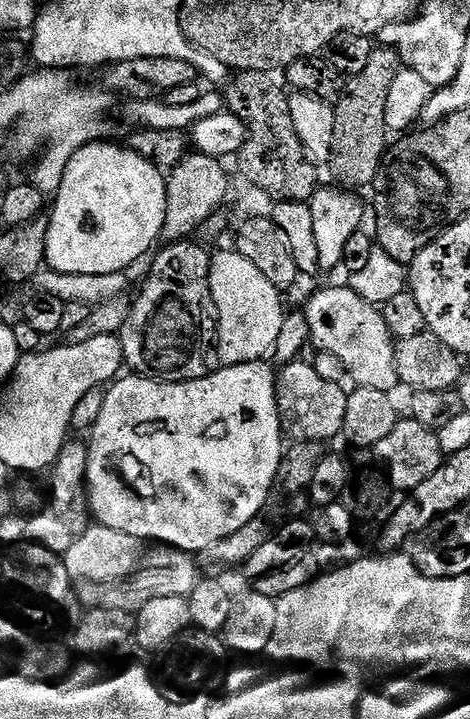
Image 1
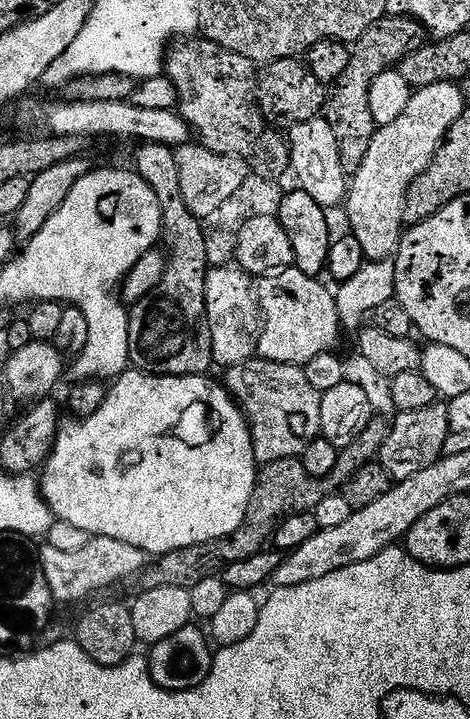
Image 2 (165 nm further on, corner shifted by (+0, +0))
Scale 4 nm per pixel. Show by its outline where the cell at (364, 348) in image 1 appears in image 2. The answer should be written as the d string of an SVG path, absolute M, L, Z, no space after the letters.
M294 266L285 268L283 272L259 277L254 288L262 313L262 331L260 341L256 344L259 359L279 364L303 366L310 362L310 358L318 358L318 354L333 351L337 347L335 344L340 340L342 327L336 298L332 288L328 289L326 285L320 283L324 282L321 282L317 277L302 274L302 270L298 270Z

